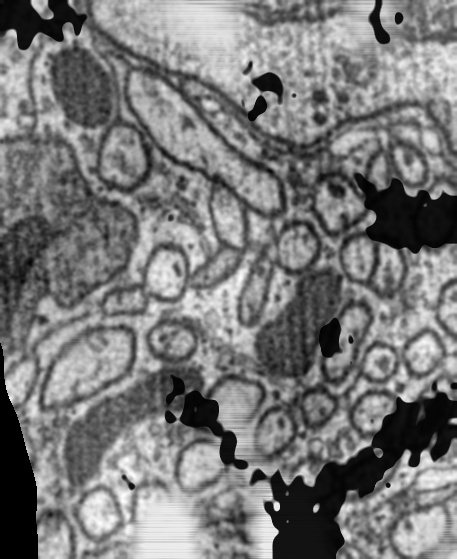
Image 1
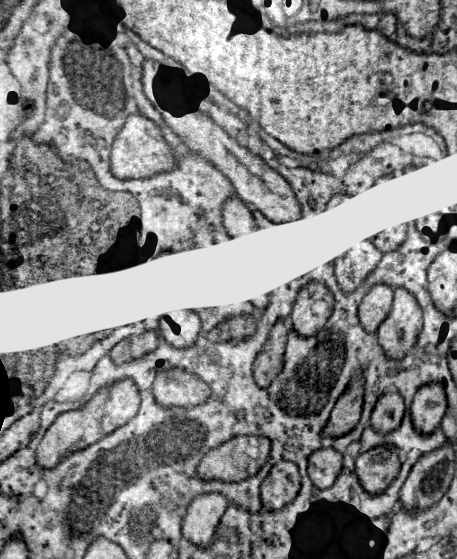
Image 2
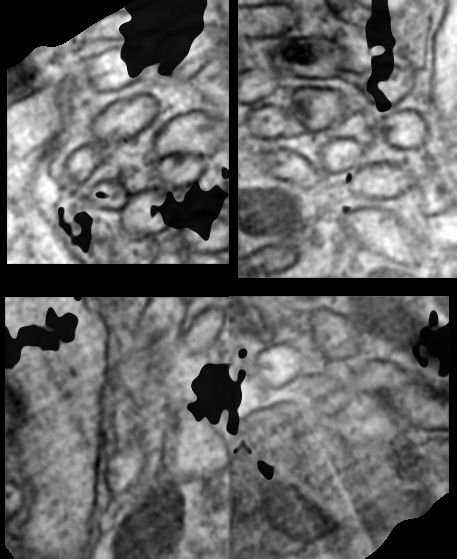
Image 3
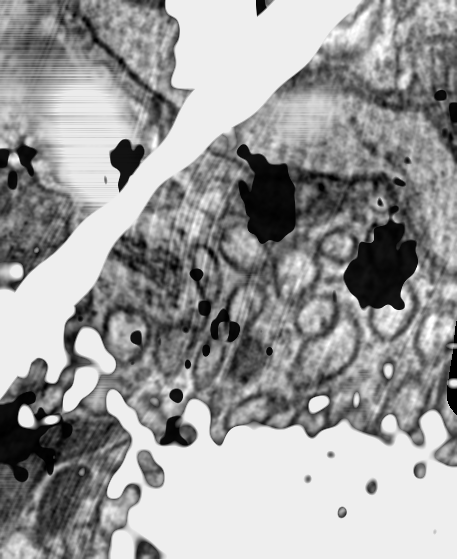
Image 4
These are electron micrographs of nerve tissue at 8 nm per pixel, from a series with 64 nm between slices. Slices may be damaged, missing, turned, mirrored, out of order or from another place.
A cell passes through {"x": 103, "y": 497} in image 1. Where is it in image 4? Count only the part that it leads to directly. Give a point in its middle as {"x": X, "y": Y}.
{"x": 20, "y": 555}

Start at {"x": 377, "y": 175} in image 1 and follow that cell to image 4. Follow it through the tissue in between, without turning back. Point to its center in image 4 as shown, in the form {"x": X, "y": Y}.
{"x": 340, "y": 246}

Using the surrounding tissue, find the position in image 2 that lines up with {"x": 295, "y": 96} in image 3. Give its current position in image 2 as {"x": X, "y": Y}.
{"x": 395, "y": 458}

